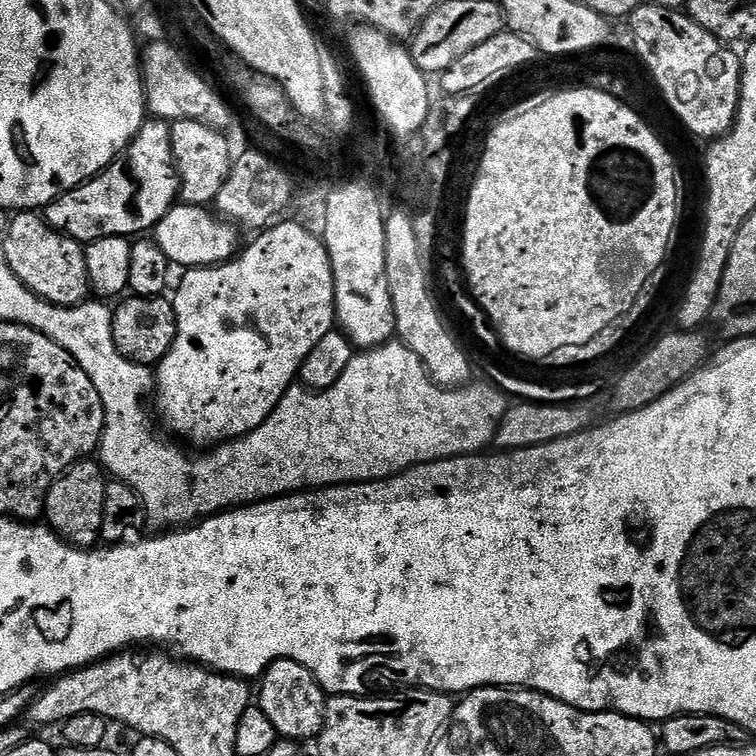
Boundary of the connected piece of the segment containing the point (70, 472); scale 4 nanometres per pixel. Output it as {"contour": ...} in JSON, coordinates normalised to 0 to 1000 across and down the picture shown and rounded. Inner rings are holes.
{"contour":[[[126,607],[104,608],[71,638],[58,665],[62,697],[102,725],[120,725],[134,713],[140,626]]]}

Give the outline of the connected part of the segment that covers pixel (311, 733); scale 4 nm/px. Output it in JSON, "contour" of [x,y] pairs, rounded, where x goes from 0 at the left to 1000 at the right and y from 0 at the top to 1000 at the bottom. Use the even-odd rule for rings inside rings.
{"contour":[[[361,873],[348,894],[343,896],[341,905],[341,935],[352,950],[357,950],[366,975],[388,981],[417,980],[422,975],[429,959],[431,917],[405,881],[388,873]]]}

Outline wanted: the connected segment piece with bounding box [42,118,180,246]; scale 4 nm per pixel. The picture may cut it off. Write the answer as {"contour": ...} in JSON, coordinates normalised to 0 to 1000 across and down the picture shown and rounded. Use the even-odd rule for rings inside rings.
{"contour":[[[196,156],[185,168],[185,176],[175,184],[163,202],[148,213],[147,220],[131,228],[122,238],[115,238],[114,242],[66,267],[62,275],[57,276],[56,284],[67,302],[115,325],[135,315],[180,315],[187,310],[200,308],[206,295],[234,269],[237,258],[238,231],[233,228],[233,216],[228,208],[224,160]]]}

